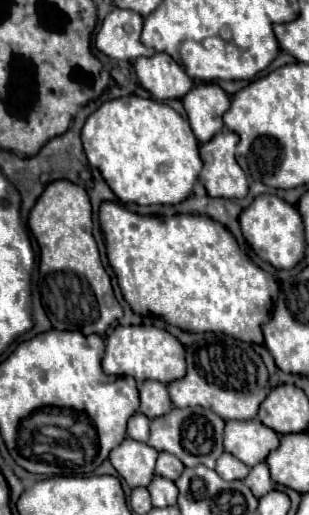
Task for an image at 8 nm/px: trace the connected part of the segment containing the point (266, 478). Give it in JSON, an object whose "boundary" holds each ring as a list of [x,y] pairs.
{"boundary":[[[260,462],[260,464],[252,466],[252,468],[250,468],[250,474],[246,476],[246,480],[244,480],[244,482],[250,486],[250,490],[254,492],[254,496],[256,496],[256,498],[260,498],[262,494],[270,492],[270,490],[272,490],[272,486],[274,486],[274,482],[272,482],[272,476],[270,476],[270,470],[268,470],[266,462]]]}

